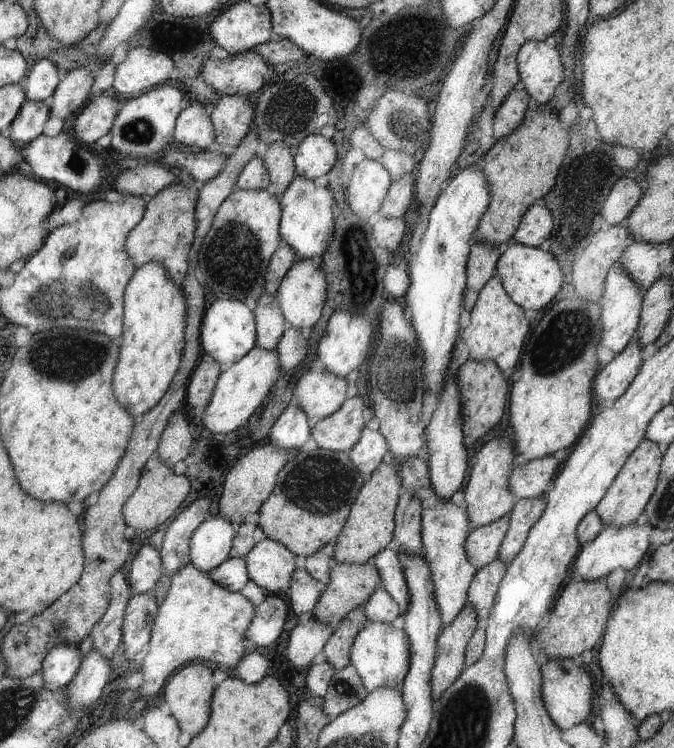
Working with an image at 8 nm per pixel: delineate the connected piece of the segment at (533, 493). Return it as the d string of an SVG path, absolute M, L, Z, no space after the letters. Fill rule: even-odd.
M564 453L554 454L513 468L509 485L515 498L527 499L546 495L554 486L554 479L564 459Z

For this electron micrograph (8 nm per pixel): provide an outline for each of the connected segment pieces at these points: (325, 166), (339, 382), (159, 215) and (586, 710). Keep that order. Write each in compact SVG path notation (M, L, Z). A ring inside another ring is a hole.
M321 133L309 134L297 147L298 154L294 156L294 164L300 176L318 178L332 170L336 162L340 162L336 158L336 146Z
M309 370L296 383L293 402L315 421L333 415L346 400L348 382L334 373Z
M181 181L166 185L150 198L145 216L127 237L127 251L137 268L150 261L158 261L169 270L171 279L177 285L182 284L189 272L195 242L198 202L199 190L194 190Z
M548 659L546 665L541 668L543 701L550 716L562 731L568 731L580 722L584 722L592 714L592 708L595 708L594 682L592 682L586 666L574 666L574 663L573 659Z

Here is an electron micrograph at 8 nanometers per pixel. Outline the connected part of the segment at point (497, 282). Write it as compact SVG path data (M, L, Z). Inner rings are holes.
M492 277L486 281L470 314L472 314L470 324L462 330L460 337L460 341L468 348L469 358L475 361L493 360L501 367L502 372L512 370L523 355L524 342L530 332L530 324L524 318L521 305L516 304L508 296L499 277Z

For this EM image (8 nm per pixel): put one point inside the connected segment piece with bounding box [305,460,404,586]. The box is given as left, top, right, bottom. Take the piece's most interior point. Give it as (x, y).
(370, 528)

